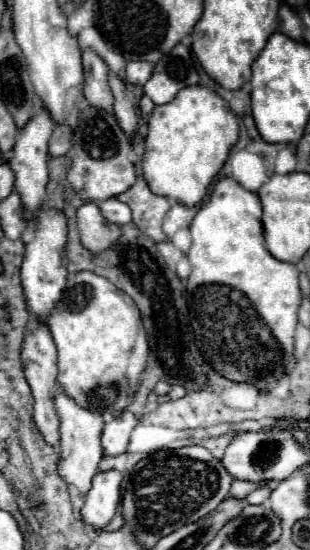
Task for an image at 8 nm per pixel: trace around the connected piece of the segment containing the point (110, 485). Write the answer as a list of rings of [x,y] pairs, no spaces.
[[[118,470],[98,472],[92,478],[92,490],[86,494],[82,508],[82,518],[88,526],[100,530],[114,518],[120,504],[120,482],[122,474]]]

